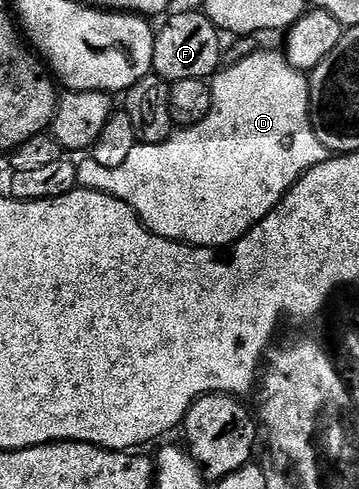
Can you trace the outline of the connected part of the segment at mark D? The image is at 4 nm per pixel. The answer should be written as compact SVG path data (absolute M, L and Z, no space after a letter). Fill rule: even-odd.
M279 51L252 52L249 56L242 57L237 64L230 65L229 68L228 65L221 67L220 71L211 77L212 105L210 106L210 114L206 114L206 118L202 118L202 122L189 128L173 131L172 135L163 140L161 144L137 142L134 150L130 150L130 155L126 157L126 162L122 162L122 166L114 166L113 168L98 166L98 162L94 162L90 158L84 158L84 161L81 159L76 166L78 185L86 190L101 192L126 202L126 206L130 206L130 210L134 210L137 218L149 230L162 238L176 240L180 244L191 244L193 248L226 248L228 245L238 242L258 222L262 222L262 218L266 218L266 214L270 214L270 210L274 210L274 206L278 206L278 202L282 202L284 195L300 181L300 177L305 176L322 161L329 159L328 148L322 146L322 142L318 142L318 134L314 134L312 129L312 119L308 113L308 82L309 77L294 66L290 66L290 62Z

